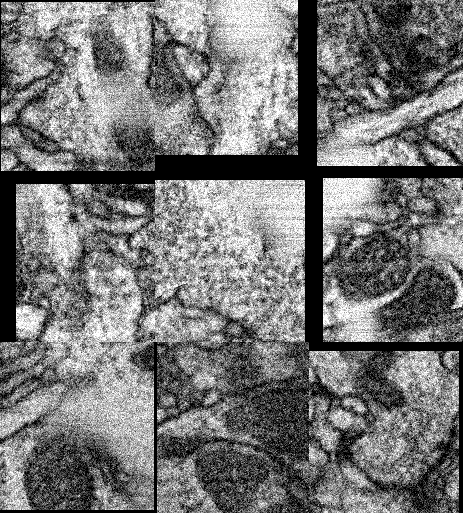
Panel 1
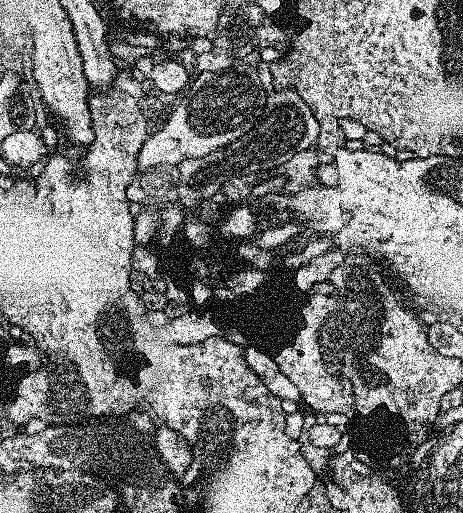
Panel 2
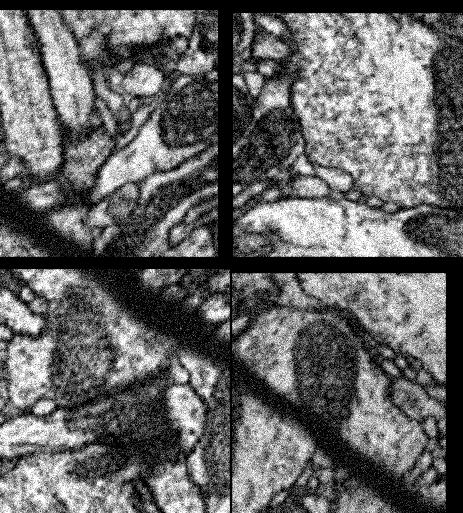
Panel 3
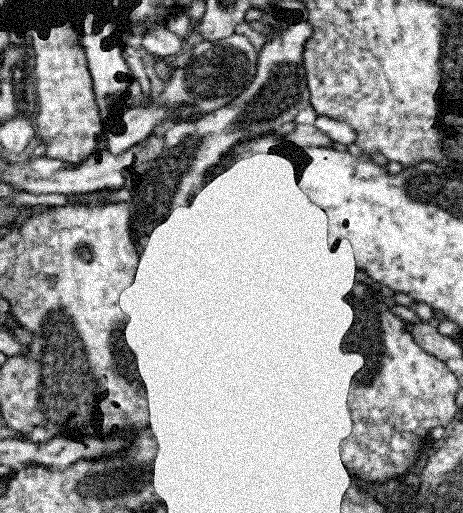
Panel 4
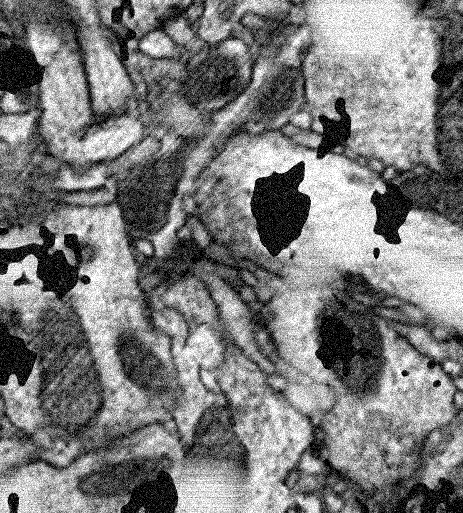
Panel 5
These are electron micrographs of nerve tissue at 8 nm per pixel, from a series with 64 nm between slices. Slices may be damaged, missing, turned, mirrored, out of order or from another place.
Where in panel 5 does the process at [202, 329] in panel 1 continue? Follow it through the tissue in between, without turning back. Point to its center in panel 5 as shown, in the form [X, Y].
[312, 140]

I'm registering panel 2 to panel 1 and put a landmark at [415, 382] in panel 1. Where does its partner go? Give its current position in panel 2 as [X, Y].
[400, 361]

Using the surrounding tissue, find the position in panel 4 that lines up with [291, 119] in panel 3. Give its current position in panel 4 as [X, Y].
[299, 72]

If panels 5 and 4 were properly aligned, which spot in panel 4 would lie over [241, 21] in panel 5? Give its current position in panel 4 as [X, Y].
[244, 18]

